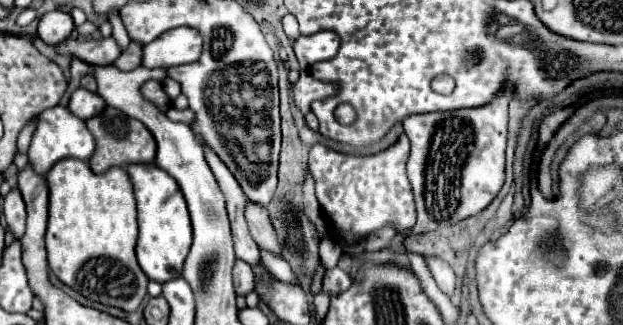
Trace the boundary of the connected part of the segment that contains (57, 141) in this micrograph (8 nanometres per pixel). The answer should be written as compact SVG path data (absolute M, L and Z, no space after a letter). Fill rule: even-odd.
M56 105L56 107L42 111L40 123L34 131L34 137L32 137L32 143L28 149L28 157L38 173L48 173L56 161L66 159L66 157L78 157L82 161L88 161L90 155L94 153L94 149L96 149L96 141L94 141L92 133L88 131L86 121L76 117L68 107Z

